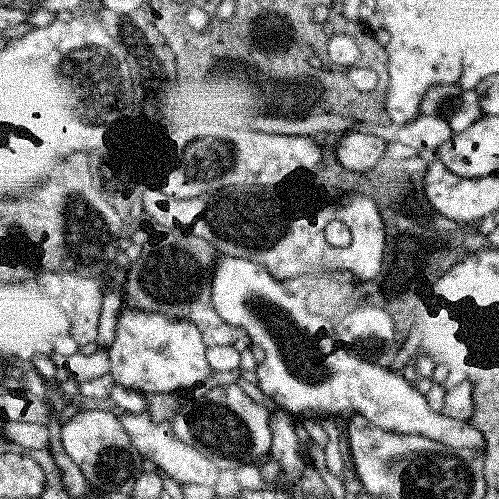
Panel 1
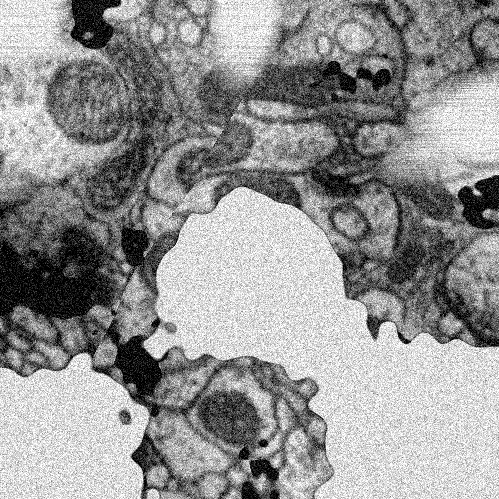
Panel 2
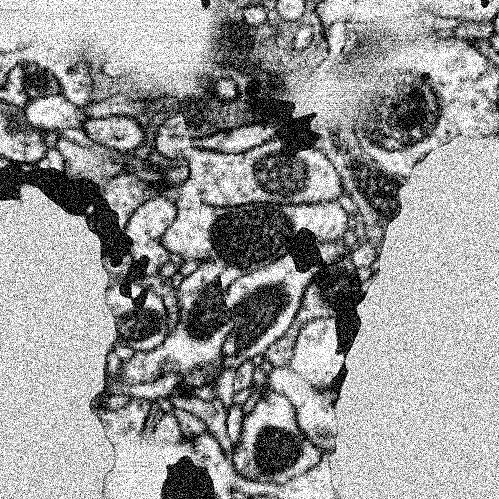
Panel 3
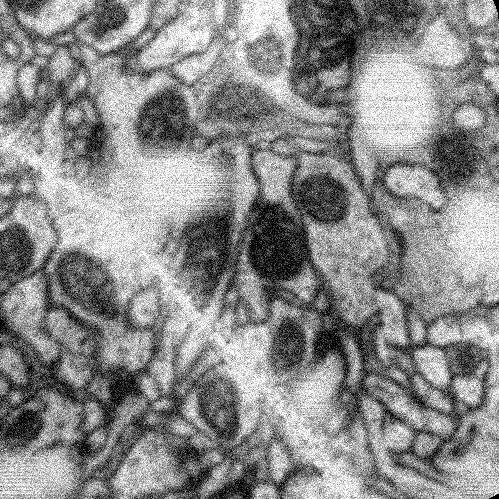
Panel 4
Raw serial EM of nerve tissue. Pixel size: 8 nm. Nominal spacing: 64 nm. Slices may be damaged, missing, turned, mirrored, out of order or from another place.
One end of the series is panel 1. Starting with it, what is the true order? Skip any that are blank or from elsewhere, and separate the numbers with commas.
1, 2, 3, 4

